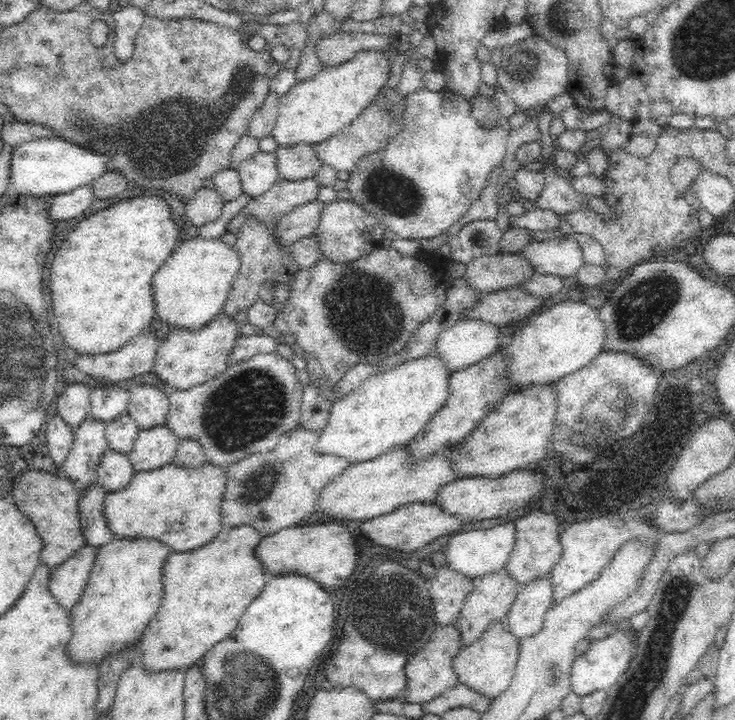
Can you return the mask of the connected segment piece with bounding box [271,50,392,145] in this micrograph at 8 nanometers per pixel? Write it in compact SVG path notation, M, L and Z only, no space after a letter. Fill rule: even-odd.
M374 50L358 52L352 60L336 68L323 68L309 79L296 82L286 96L279 97L279 116L271 134L278 145L318 144L339 133L370 108L384 91L390 76L392 62L383 52Z

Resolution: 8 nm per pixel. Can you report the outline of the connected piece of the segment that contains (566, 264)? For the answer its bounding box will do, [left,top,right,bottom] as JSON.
[518,239,582,280]

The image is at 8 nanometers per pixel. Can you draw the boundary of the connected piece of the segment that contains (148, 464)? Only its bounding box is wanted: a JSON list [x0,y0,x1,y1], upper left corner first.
[126,426,178,473]

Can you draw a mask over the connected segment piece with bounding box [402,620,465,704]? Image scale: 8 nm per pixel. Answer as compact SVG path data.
M456 620L442 626L438 637L424 648L424 652L412 656L410 662L406 664L409 686L402 700L426 704L440 696L444 690L459 684L460 675L454 669L454 660L464 645L464 635L462 629L456 625Z

